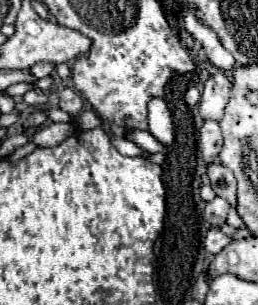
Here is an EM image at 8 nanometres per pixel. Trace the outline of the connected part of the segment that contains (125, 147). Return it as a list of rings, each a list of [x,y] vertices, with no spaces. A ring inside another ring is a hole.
[[[111,136],[112,145],[125,156],[140,156],[147,158],[149,153],[145,153],[140,147],[137,147],[135,143],[125,139],[125,137],[120,138],[119,136]]]

